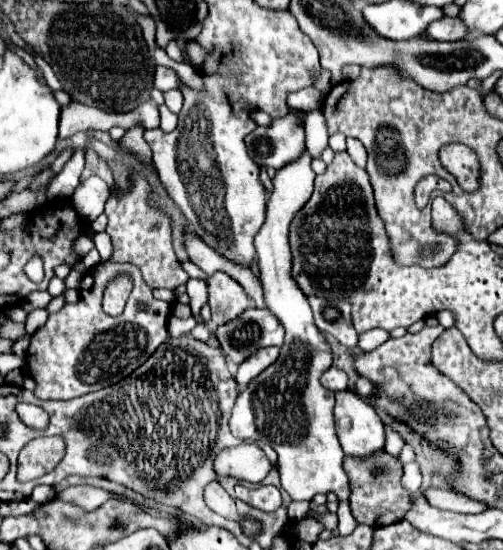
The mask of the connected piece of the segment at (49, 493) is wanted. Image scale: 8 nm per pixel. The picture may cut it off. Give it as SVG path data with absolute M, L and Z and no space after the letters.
M36 486L30 498L36 500L36 502L40 502L40 504L44 504L44 502L54 500L54 496L56 496L56 492L54 492L52 486Z

